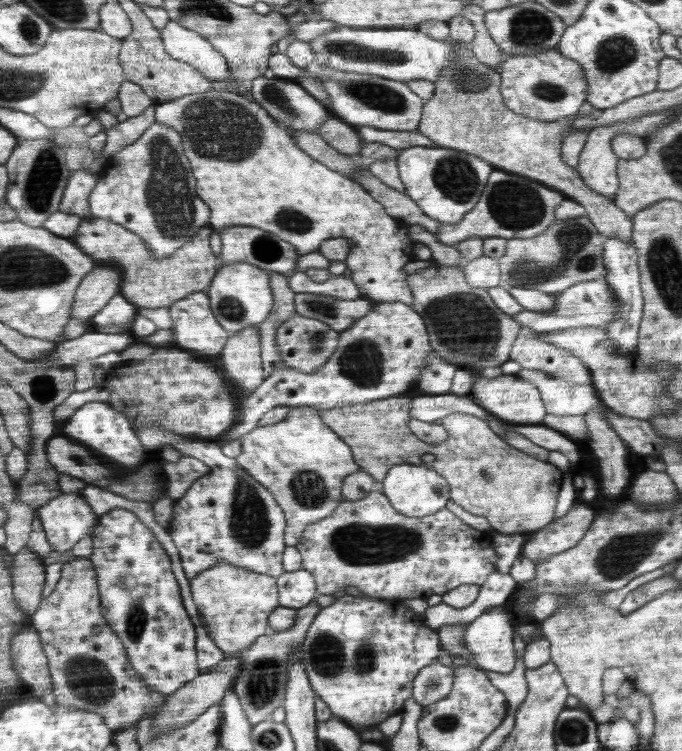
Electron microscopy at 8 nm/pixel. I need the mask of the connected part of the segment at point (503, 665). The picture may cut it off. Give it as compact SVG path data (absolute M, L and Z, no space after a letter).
M488 608L464 629L462 642L464 642L464 648L470 650L470 659L475 666L492 673L504 675L509 674L515 667L513 632L514 629L510 626L510 619L502 608Z

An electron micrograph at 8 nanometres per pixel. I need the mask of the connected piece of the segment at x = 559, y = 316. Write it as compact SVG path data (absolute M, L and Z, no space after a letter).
M600 277L586 282L578 282L564 292L556 295L556 306L552 312L536 312L534 310L521 309L513 315L514 320L522 328L528 328L536 333L556 332L566 328L594 327L604 329L608 321L616 321L618 302L614 302L614 296L610 294L610 288L606 284L606 278Z

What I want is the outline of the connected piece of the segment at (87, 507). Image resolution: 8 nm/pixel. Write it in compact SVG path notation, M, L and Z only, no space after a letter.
M82 492L63 493L44 506L38 508L37 517L42 521L42 529L55 551L68 552L81 542L86 535L91 535L97 526L99 517L93 506L85 499Z

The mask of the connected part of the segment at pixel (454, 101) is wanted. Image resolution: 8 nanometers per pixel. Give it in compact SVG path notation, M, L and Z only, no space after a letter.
M454 41L454 46L456 46L456 59L444 67L442 75L434 83L434 95L424 103L422 118L420 118L420 124L418 124L416 131L430 138L434 143L438 143L440 147L468 152L468 154L486 160L494 168L526 176L526 178L537 181L546 187L556 189L567 198L578 202L586 210L586 216L590 223L604 238L615 237L621 242L633 243L631 240L633 225L630 216L619 210L612 201L605 200L604 197L590 191L590 188L582 182L578 170L570 168L570 166L566 166L566 162L562 162L560 148L564 140L564 129L568 129L576 119L584 116L584 112L576 113L566 119L556 120L553 123L532 120L512 112L510 108L506 108L500 92L501 76L499 71L478 61L476 49L472 45L462 41Z

